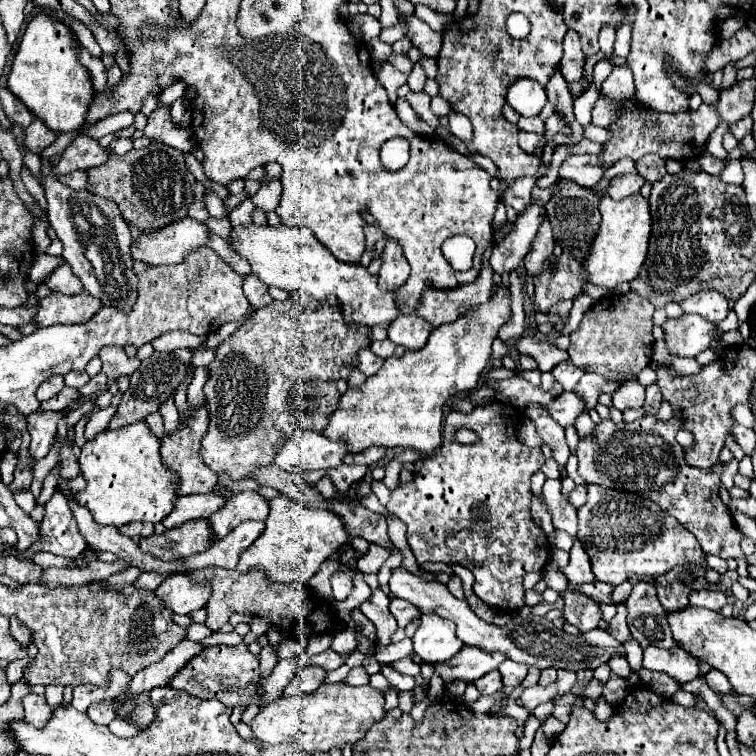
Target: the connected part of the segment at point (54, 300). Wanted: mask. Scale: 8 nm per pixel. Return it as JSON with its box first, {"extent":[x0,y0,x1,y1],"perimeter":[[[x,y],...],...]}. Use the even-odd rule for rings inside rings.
{"extent":[33,291,101,327],"perimeter":[[[87,291],[81,295],[61,295],[51,293],[49,297],[41,299],[37,305],[37,313],[33,323],[37,327],[49,327],[49,325],[69,325],[69,323],[85,323],[101,309],[101,301],[93,299]]]}

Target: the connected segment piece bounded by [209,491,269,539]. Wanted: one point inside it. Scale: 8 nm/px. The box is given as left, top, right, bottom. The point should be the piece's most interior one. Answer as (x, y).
(248, 505)

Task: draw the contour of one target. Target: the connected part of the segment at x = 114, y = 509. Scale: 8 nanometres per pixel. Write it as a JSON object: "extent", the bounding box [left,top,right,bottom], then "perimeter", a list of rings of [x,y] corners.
{"extent":[77,421,177,527],"perimeter":[[[145,421],[141,423],[133,423],[133,425],[125,425],[119,429],[105,429],[101,433],[95,435],[93,441],[87,441],[81,455],[79,455],[79,467],[83,477],[87,479],[87,489],[81,493],[77,493],[77,501],[81,505],[85,505],[93,519],[99,525],[113,525],[113,527],[121,527],[133,521],[149,521],[149,523],[159,523],[163,521],[169,511],[173,511],[175,507],[175,499],[177,499],[177,483],[173,483],[173,471],[169,471],[169,467],[165,467],[165,463],[161,463],[161,441],[153,435],[153,431],[149,429],[149,425]]]}

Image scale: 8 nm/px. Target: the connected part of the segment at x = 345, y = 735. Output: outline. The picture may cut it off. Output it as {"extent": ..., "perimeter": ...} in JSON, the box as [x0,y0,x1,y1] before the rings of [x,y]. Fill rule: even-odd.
{"extent":[251,683,385,753],"perimeter":[[[325,683],[311,695],[279,697],[271,705],[263,707],[251,723],[257,739],[265,743],[291,743],[295,749],[305,753],[329,751],[333,747],[343,749],[349,743],[357,743],[365,737],[373,723],[385,717],[383,693],[371,685],[353,687],[347,683]]]}

